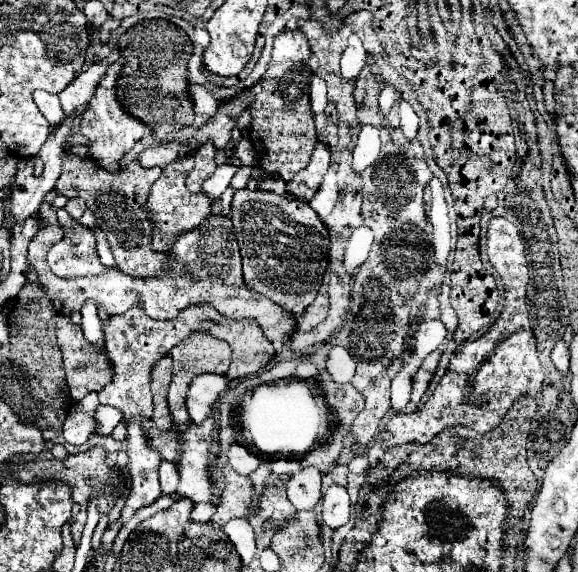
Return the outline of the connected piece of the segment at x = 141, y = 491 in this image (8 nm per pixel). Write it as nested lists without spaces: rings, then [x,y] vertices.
[[[131,422],[127,426],[127,444],[129,444],[129,474],[133,478],[133,488],[121,512],[123,522],[127,522],[141,506],[153,504],[161,496],[157,478],[161,458],[155,450],[149,448],[149,440],[145,438],[137,422]]]

